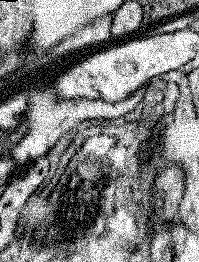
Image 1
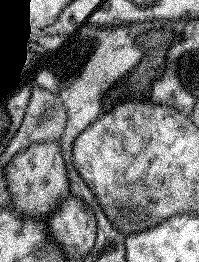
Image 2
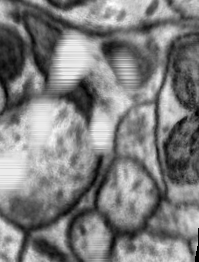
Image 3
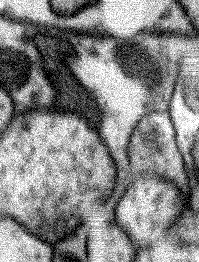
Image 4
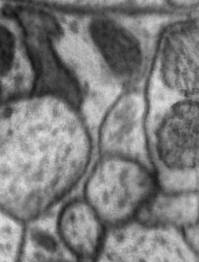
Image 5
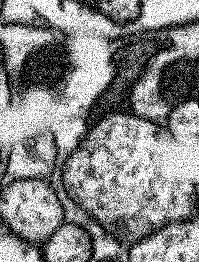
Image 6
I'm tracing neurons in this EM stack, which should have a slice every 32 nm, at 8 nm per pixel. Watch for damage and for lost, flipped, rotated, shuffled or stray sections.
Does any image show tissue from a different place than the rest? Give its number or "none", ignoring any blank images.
1

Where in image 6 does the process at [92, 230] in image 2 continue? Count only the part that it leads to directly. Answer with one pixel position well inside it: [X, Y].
[68, 250]

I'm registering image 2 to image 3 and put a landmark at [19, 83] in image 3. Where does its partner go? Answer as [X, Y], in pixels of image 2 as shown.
[181, 97]

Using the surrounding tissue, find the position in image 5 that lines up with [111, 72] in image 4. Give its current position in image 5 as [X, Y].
[90, 50]

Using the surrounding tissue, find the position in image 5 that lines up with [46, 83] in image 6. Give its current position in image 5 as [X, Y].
[117, 67]

